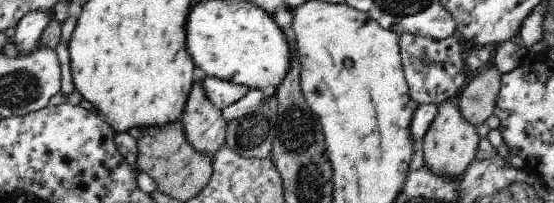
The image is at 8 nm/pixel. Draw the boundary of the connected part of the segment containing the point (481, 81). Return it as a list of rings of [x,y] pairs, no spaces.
[[[493,65],[489,70],[477,74],[459,92],[461,114],[475,126],[483,124],[495,108],[497,94],[500,94],[501,73]]]

